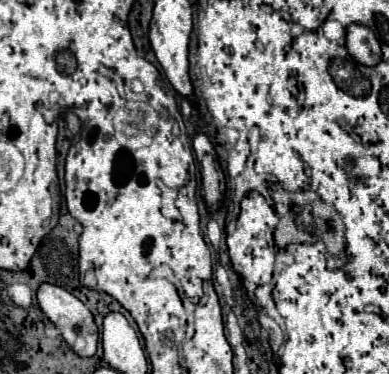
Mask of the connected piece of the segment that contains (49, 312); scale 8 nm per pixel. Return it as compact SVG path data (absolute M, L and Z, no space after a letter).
M42 284L38 288L40 310L60 330L64 342L78 356L90 358L98 350L98 326L92 312L64 288Z

